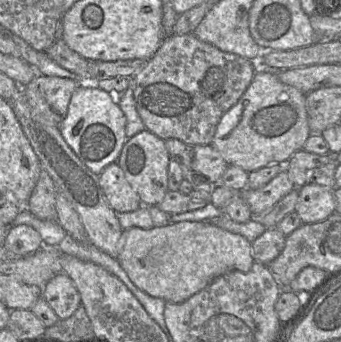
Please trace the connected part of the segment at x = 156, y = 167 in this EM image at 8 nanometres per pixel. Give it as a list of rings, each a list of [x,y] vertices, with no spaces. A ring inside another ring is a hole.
[[[144,130],[126,140],[117,164],[123,170],[126,179],[139,195],[144,206],[159,206],[168,189],[168,169],[170,155],[165,141]]]

